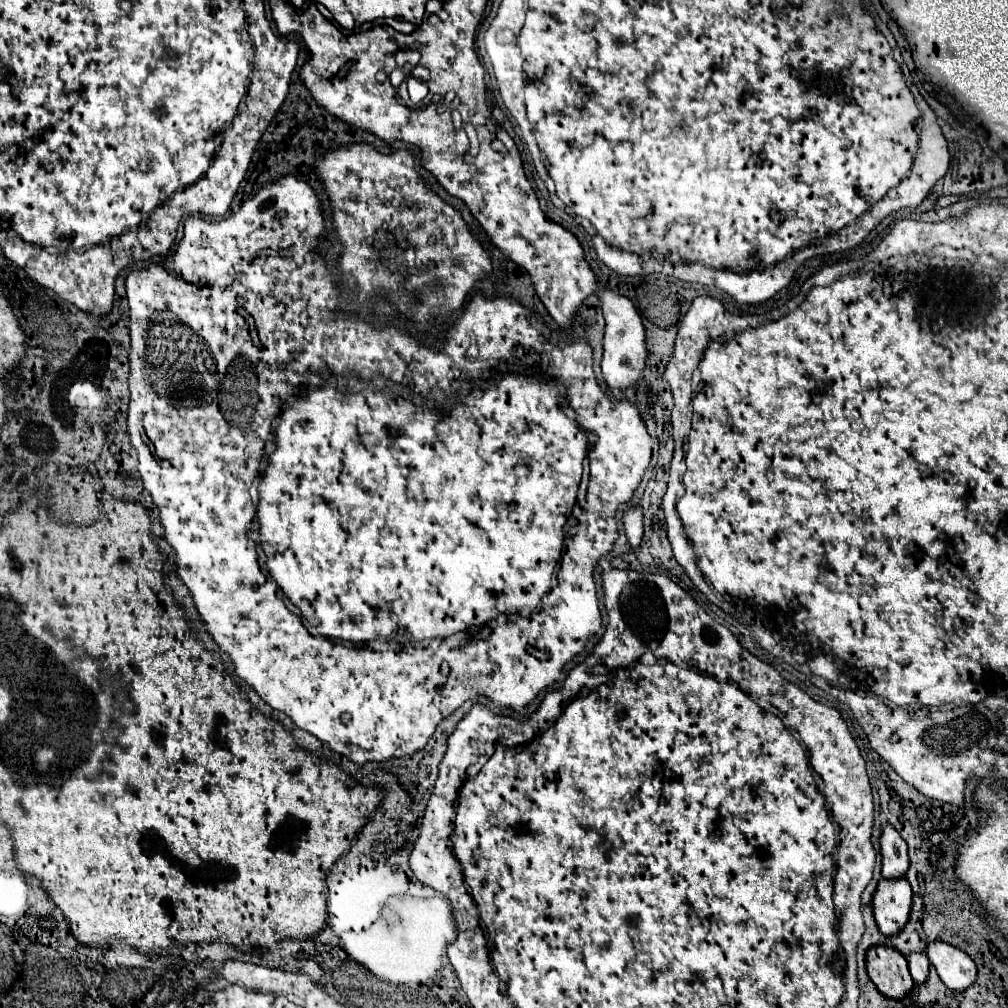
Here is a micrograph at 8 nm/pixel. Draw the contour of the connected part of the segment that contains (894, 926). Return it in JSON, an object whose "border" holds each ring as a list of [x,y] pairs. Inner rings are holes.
{"border":[[[882,879],[874,893],[872,905],[880,933],[884,937],[898,935],[906,927],[912,909],[912,889],[908,887],[908,881]]]}

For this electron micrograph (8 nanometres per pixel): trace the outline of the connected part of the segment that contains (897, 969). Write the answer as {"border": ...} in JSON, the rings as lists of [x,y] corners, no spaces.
{"border":[[[870,947],[866,955],[866,971],[876,989],[888,999],[904,999],[914,987],[908,963],[896,949]]]}

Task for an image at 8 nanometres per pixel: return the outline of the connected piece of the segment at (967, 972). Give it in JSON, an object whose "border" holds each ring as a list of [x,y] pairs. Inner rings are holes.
{"border":[[[932,943],[926,953],[950,991],[966,991],[976,981],[976,963],[964,951],[948,943]]]}

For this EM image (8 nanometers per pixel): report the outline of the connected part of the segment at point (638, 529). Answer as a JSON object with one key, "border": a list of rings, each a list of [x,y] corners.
{"border":[[[640,505],[626,507],[626,511],[622,515],[622,523],[624,523],[624,531],[626,531],[630,547],[636,549],[640,545],[640,541],[642,541],[642,527],[644,527],[642,507]]]}

